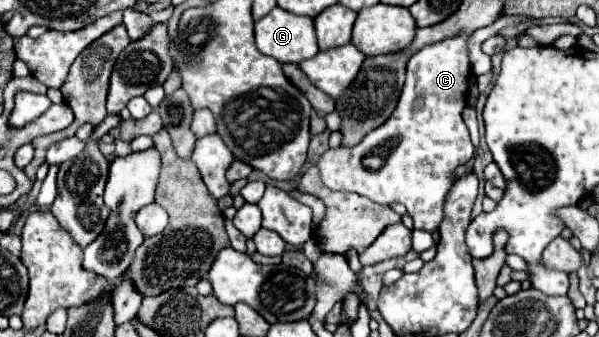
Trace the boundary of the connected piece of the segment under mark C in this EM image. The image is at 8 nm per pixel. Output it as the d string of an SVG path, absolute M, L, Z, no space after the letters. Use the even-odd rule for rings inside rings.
M462 34L462 36L450 38L450 40L432 44L432 46L424 46L420 52L416 52L410 58L408 70L406 70L406 84L402 88L398 106L392 112L392 116L380 128L372 130L358 146L330 148L328 152L324 152L320 156L316 166L320 170L320 178L322 178L324 186L328 186L332 190L358 192L382 206L404 204L408 214L412 216L416 228L420 228L420 230L434 232L440 226L442 206L444 206L444 198L454 182L454 170L458 166L466 164L474 154L474 146L472 146L468 128L462 120L462 110L466 106L466 94L468 94L468 82L470 82L470 60L468 60L468 50L466 50L466 38L468 36ZM386 142L392 142L394 146L390 150L384 150ZM376 150L384 152L384 164L380 170L372 172L372 170L364 168L362 160L366 156L374 154Z

